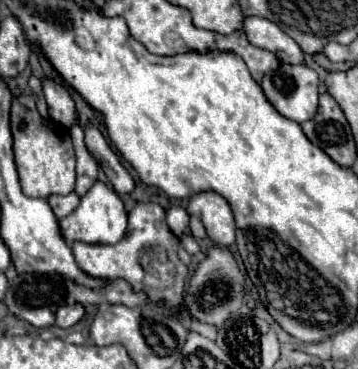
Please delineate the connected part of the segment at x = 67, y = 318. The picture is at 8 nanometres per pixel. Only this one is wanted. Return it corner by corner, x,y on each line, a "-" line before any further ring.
75,303
75,305
63,305
61,309
57,309
55,313
55,323
59,327
73,327
81,317
83,317
83,305

